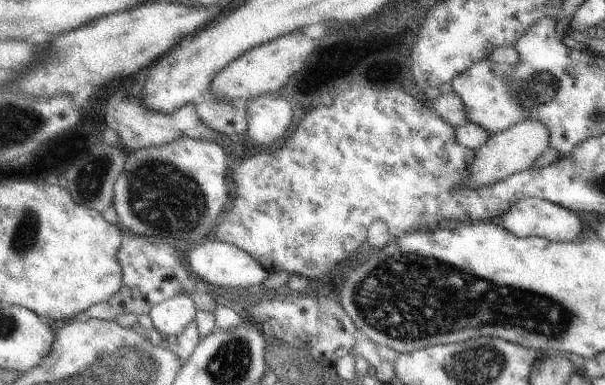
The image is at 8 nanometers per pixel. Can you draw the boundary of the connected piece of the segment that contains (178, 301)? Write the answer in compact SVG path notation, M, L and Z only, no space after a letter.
M175 295L153 306L149 315L161 334L178 336L195 320L197 311L192 296Z

